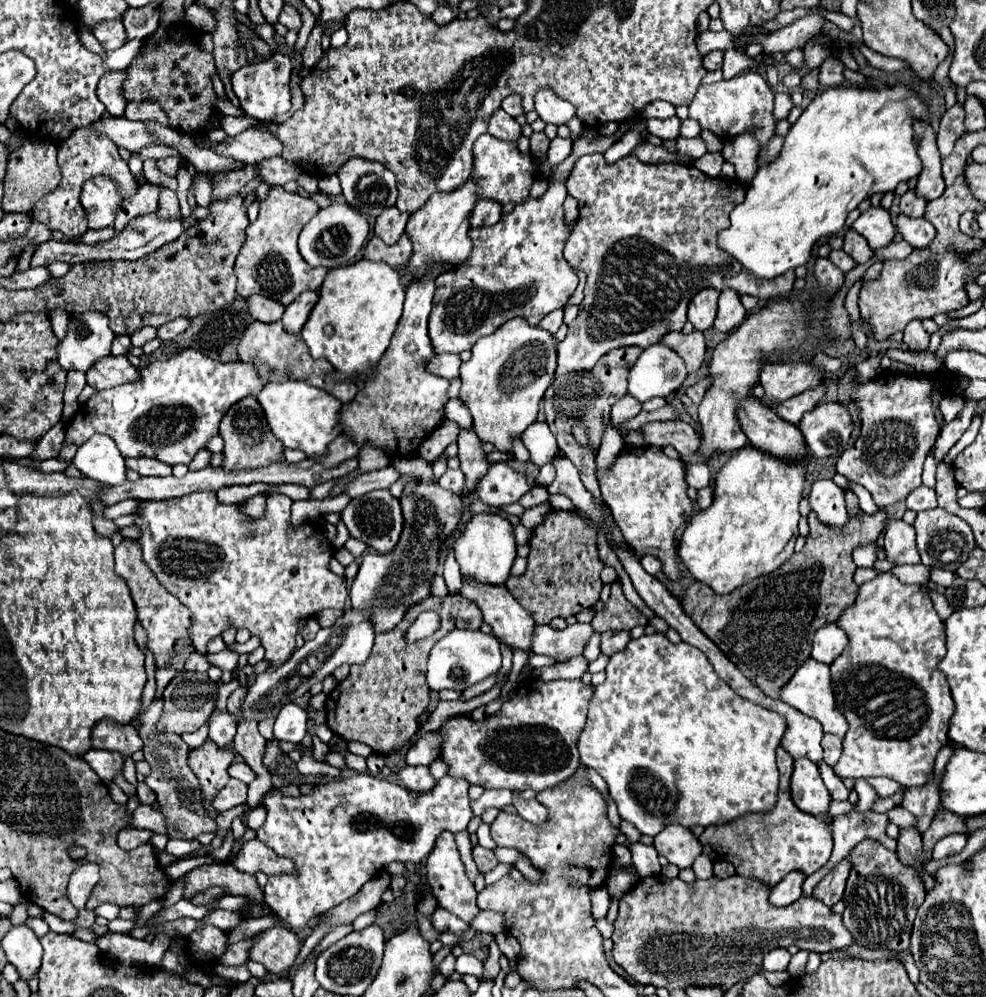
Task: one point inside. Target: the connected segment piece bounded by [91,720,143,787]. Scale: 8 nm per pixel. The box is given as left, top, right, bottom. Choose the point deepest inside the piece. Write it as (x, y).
(108, 735)

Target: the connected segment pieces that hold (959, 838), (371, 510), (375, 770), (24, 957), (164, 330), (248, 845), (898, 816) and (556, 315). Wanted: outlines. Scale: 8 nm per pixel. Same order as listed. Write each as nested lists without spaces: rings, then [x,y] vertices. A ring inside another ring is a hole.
[[[949,834],[949,836],[941,838],[941,840],[935,844],[933,860],[943,860],[943,858],[947,858],[947,856],[959,854],[959,852],[965,848],[965,842],[967,842],[967,836],[965,836],[965,834]]]
[[[373,490],[361,498],[353,498],[347,504],[347,508],[341,512],[341,520],[347,524],[353,538],[363,540],[367,546],[375,548],[381,554],[387,554],[397,546],[405,522],[401,512],[401,502],[399,498],[393,498],[389,490]]]
[[[371,754],[367,758],[367,770],[373,774],[373,776],[379,776],[381,768],[385,766],[385,756],[383,754]]]
[[[25,924],[13,926],[5,934],[3,950],[7,954],[9,964],[13,964],[19,970],[19,976],[23,980],[29,980],[41,966],[41,942],[35,936],[35,932]]]
[[[175,318],[173,322],[167,322],[167,324],[163,324],[161,328],[157,328],[157,338],[159,338],[161,342],[169,342],[169,340],[173,340],[177,334],[181,334],[187,326],[189,326],[189,320],[187,320],[187,318]]]
[[[257,838],[243,842],[243,848],[233,858],[233,866],[243,872],[265,872],[265,874],[277,874],[277,872],[293,872],[293,862],[289,862],[283,856],[277,856],[269,846],[261,844]]]
[[[895,806],[895,808],[891,808],[889,812],[887,812],[887,818],[893,822],[893,824],[897,824],[899,828],[907,828],[907,826],[913,826],[916,828],[916,820],[915,817],[903,806]]]
[[[553,310],[553,312],[549,312],[549,314],[545,316],[545,320],[541,320],[539,326],[545,328],[547,332],[555,334],[561,324],[563,324],[563,310]]]

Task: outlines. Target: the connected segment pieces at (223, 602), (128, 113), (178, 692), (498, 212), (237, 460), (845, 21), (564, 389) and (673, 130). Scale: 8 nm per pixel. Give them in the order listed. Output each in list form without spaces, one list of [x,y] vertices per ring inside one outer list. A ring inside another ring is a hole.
[[[193,492],[193,494],[187,494],[183,498],[171,498],[171,500],[161,500],[161,502],[145,502],[141,508],[139,508],[139,518],[137,518],[137,526],[141,528],[143,536],[139,538],[139,544],[141,544],[141,550],[143,550],[143,560],[149,564],[149,568],[153,570],[153,574],[157,576],[157,580],[161,582],[161,586],[175,594],[191,612],[193,612],[193,642],[195,642],[195,648],[197,652],[201,654],[207,654],[207,644],[209,640],[213,640],[215,636],[221,636],[225,630],[233,628],[235,630],[249,630],[251,634],[259,636],[261,638],[261,644],[263,648],[267,650],[267,662],[273,668],[279,668],[283,666],[295,652],[297,644],[295,644],[295,634],[297,634],[297,624],[301,618],[309,618],[309,616],[315,616],[317,612],[325,610],[325,608],[339,608],[343,610],[345,604],[347,604],[347,596],[349,596],[349,590],[347,590],[347,584],[343,578],[339,578],[337,574],[333,574],[329,570],[329,560],[333,558],[333,546],[329,544],[329,540],[325,538],[323,534],[323,526],[313,526],[309,522],[303,522],[301,524],[301,530],[295,530],[295,526],[291,524],[291,504],[293,500],[285,494],[269,494],[267,498],[267,508],[265,508],[265,514],[261,518],[251,518],[247,516],[245,512],[241,512],[241,504],[223,504],[217,500],[217,494],[215,492]]]
[[[129,102],[127,110],[125,110],[125,118],[127,120],[147,120],[147,118],[151,118],[151,120],[159,120],[161,124],[167,126],[165,112],[161,112],[161,106],[153,104],[153,102],[145,102],[145,104]]]
[[[181,672],[163,690],[163,714],[157,722],[157,730],[175,734],[197,732],[215,710],[215,702],[217,702],[217,682],[213,682],[205,672]]]
[[[483,198],[481,204],[477,204],[477,208],[473,210],[471,226],[473,228],[477,228],[477,226],[491,226],[491,224],[497,224],[501,216],[503,216],[503,206],[497,204],[495,200]]]
[[[247,396],[229,408],[229,412],[221,420],[219,434],[225,440],[225,448],[223,448],[223,456],[225,456],[223,468],[225,470],[257,468],[257,466],[265,466],[273,460],[283,458],[281,456],[283,444],[273,436],[269,424],[265,424],[265,414],[263,414],[261,406],[257,404],[255,396]]]
[[[825,10],[825,16],[827,16],[829,22],[833,22],[837,28],[841,28],[845,32],[851,32],[853,26],[855,26],[855,20],[849,18],[849,16],[837,16],[835,12],[829,12],[829,10]]]
[[[617,348],[617,350],[601,356],[601,360],[591,370],[577,372],[575,380],[571,380],[571,376],[557,378],[543,396],[545,418],[547,418],[547,424],[549,424],[551,432],[557,438],[559,450],[577,466],[585,488],[589,492],[593,492],[593,496],[599,502],[603,502],[603,500],[601,500],[599,482],[597,482],[597,476],[595,476],[595,450],[601,446],[605,428],[611,422],[611,406],[621,396],[627,394],[627,374],[629,374],[629,368],[635,364],[635,360],[641,352],[643,352],[641,348]],[[577,422],[583,422],[583,426],[587,430],[589,446],[583,446],[573,436],[573,426]]]
[[[671,116],[671,118],[665,118],[665,120],[657,120],[657,118],[651,118],[651,120],[645,120],[647,124],[647,130],[663,140],[675,140],[679,134],[681,134],[681,120],[677,116]]]

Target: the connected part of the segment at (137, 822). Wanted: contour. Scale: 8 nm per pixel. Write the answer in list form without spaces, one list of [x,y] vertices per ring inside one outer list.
[[[139,804],[137,810],[133,812],[133,822],[131,822],[133,828],[147,828],[147,830],[153,830],[157,834],[167,834],[167,828],[165,828],[165,818],[161,816],[161,812],[153,810],[151,806],[147,804]]]

